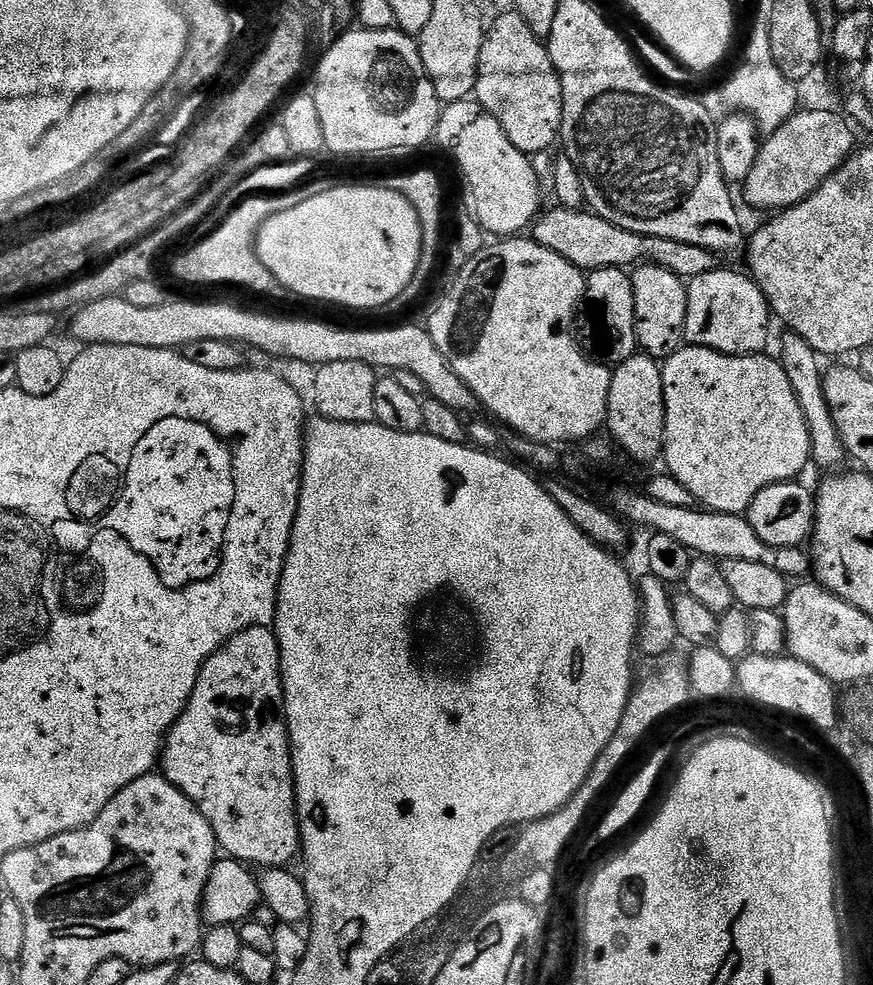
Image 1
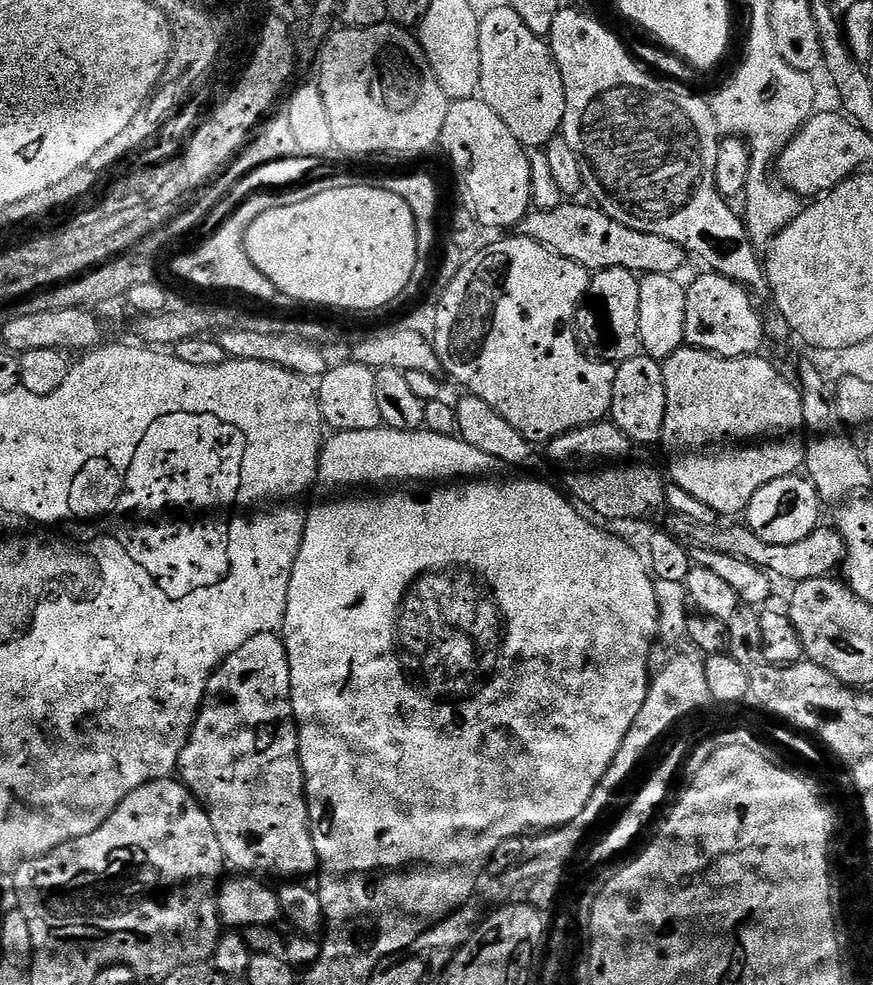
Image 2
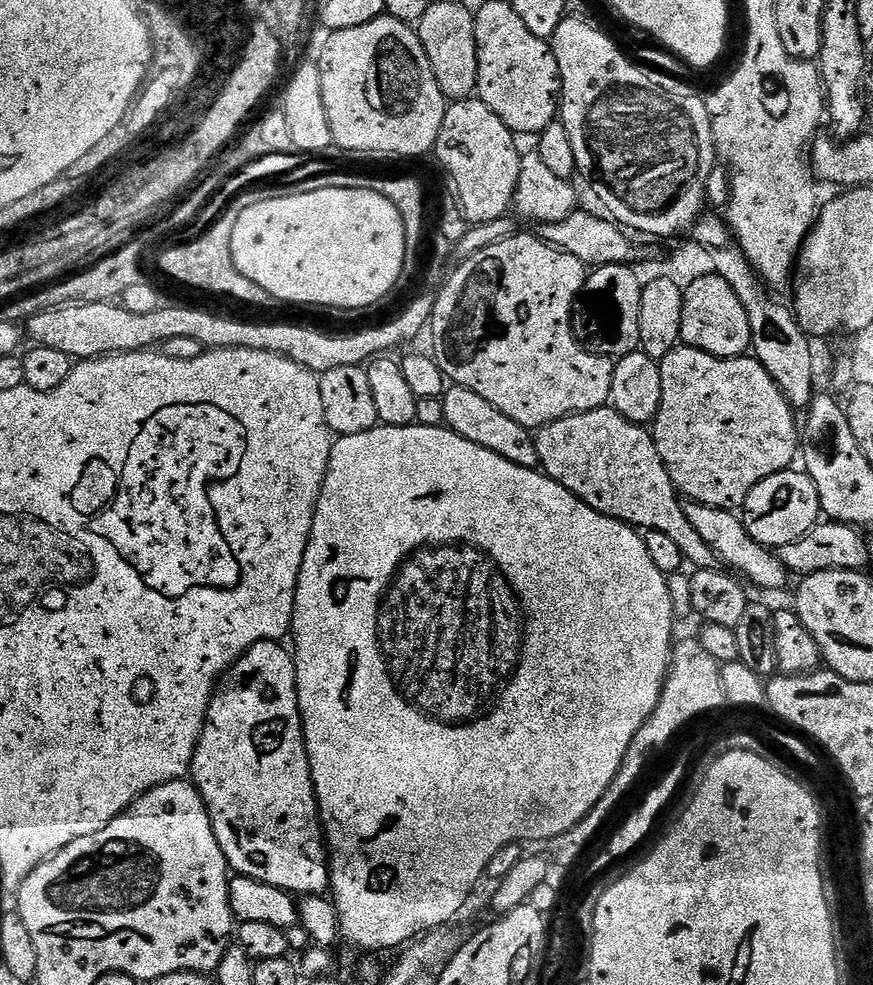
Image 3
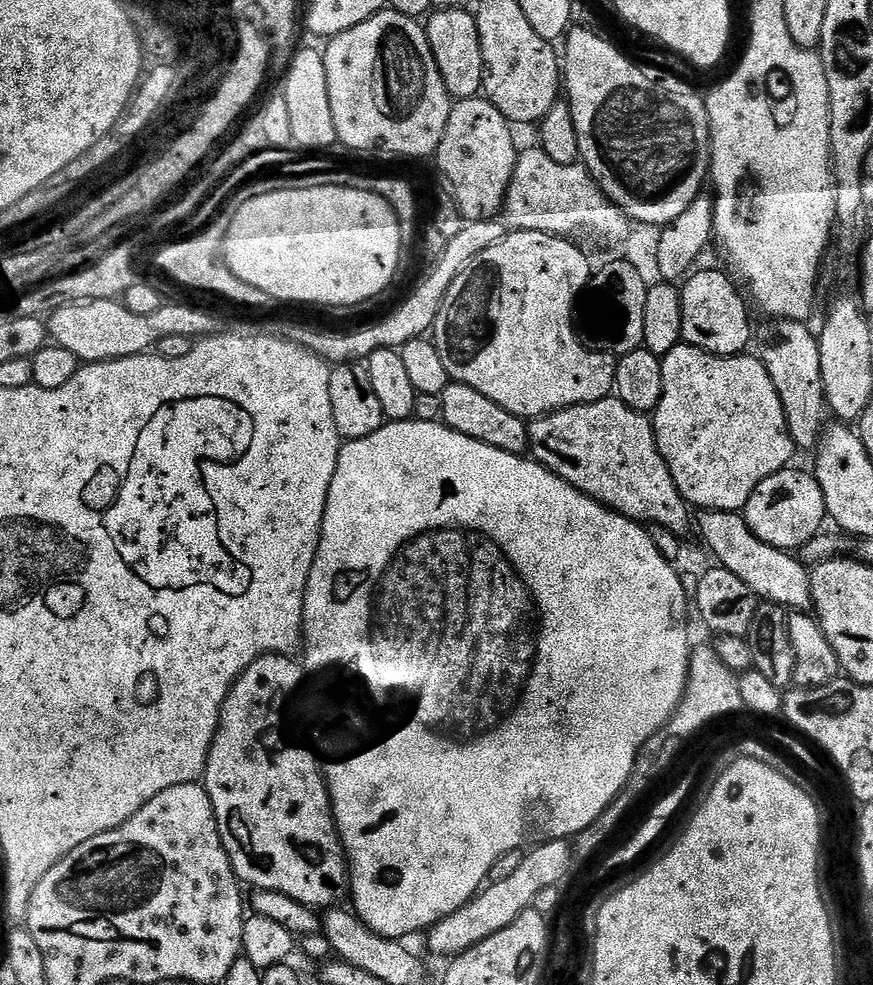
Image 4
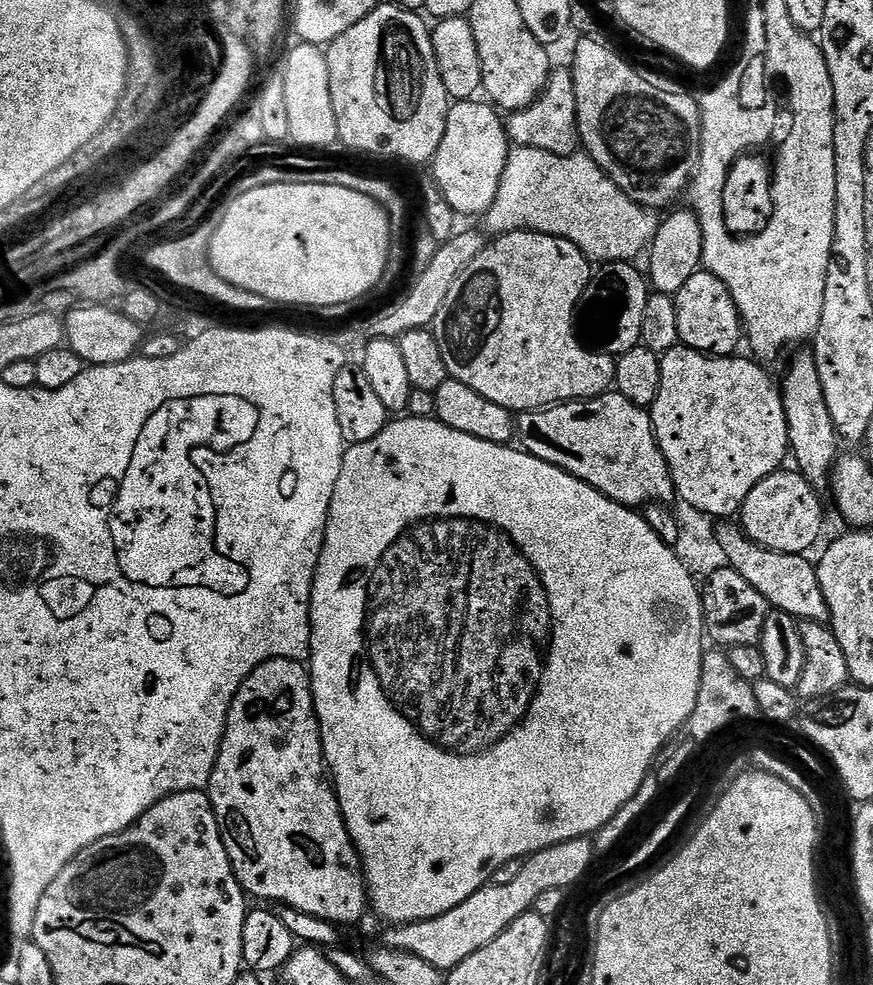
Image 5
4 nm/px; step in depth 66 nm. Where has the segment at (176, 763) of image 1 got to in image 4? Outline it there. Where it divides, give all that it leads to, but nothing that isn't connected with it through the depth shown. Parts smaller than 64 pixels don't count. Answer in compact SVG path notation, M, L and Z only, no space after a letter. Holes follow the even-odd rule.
M288 654L260 656L236 679L220 711L220 725L210 746L202 783L214 806L218 834L230 858L236 879L249 889L286 894L313 910L335 908L345 899L348 858L332 817L332 799L321 761L300 741L296 699L306 672Z

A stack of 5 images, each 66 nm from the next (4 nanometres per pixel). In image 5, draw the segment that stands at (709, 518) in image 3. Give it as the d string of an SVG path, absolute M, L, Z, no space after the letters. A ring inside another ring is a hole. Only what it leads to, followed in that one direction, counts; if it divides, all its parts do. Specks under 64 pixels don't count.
M736 522L717 523L715 530L727 567L738 570L738 574L742 574L742 578L746 578L746 582L750 582L750 586L754 586L754 590L758 590L775 611L790 614L797 621L828 624L828 607L818 586L816 565L811 559L807 560L807 555L795 556L763 548L761 544L755 544Z

